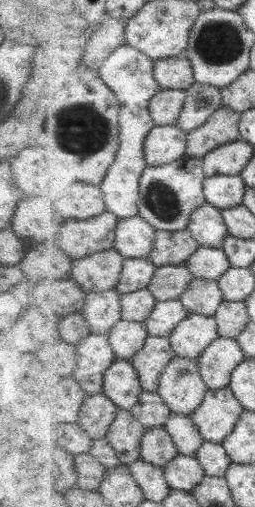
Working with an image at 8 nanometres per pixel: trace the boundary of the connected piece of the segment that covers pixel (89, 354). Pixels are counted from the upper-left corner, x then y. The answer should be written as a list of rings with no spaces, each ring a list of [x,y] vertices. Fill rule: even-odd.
[[[91,333],[77,347],[78,367],[72,377],[88,394],[103,393],[106,370],[118,358],[109,343],[109,337]]]

